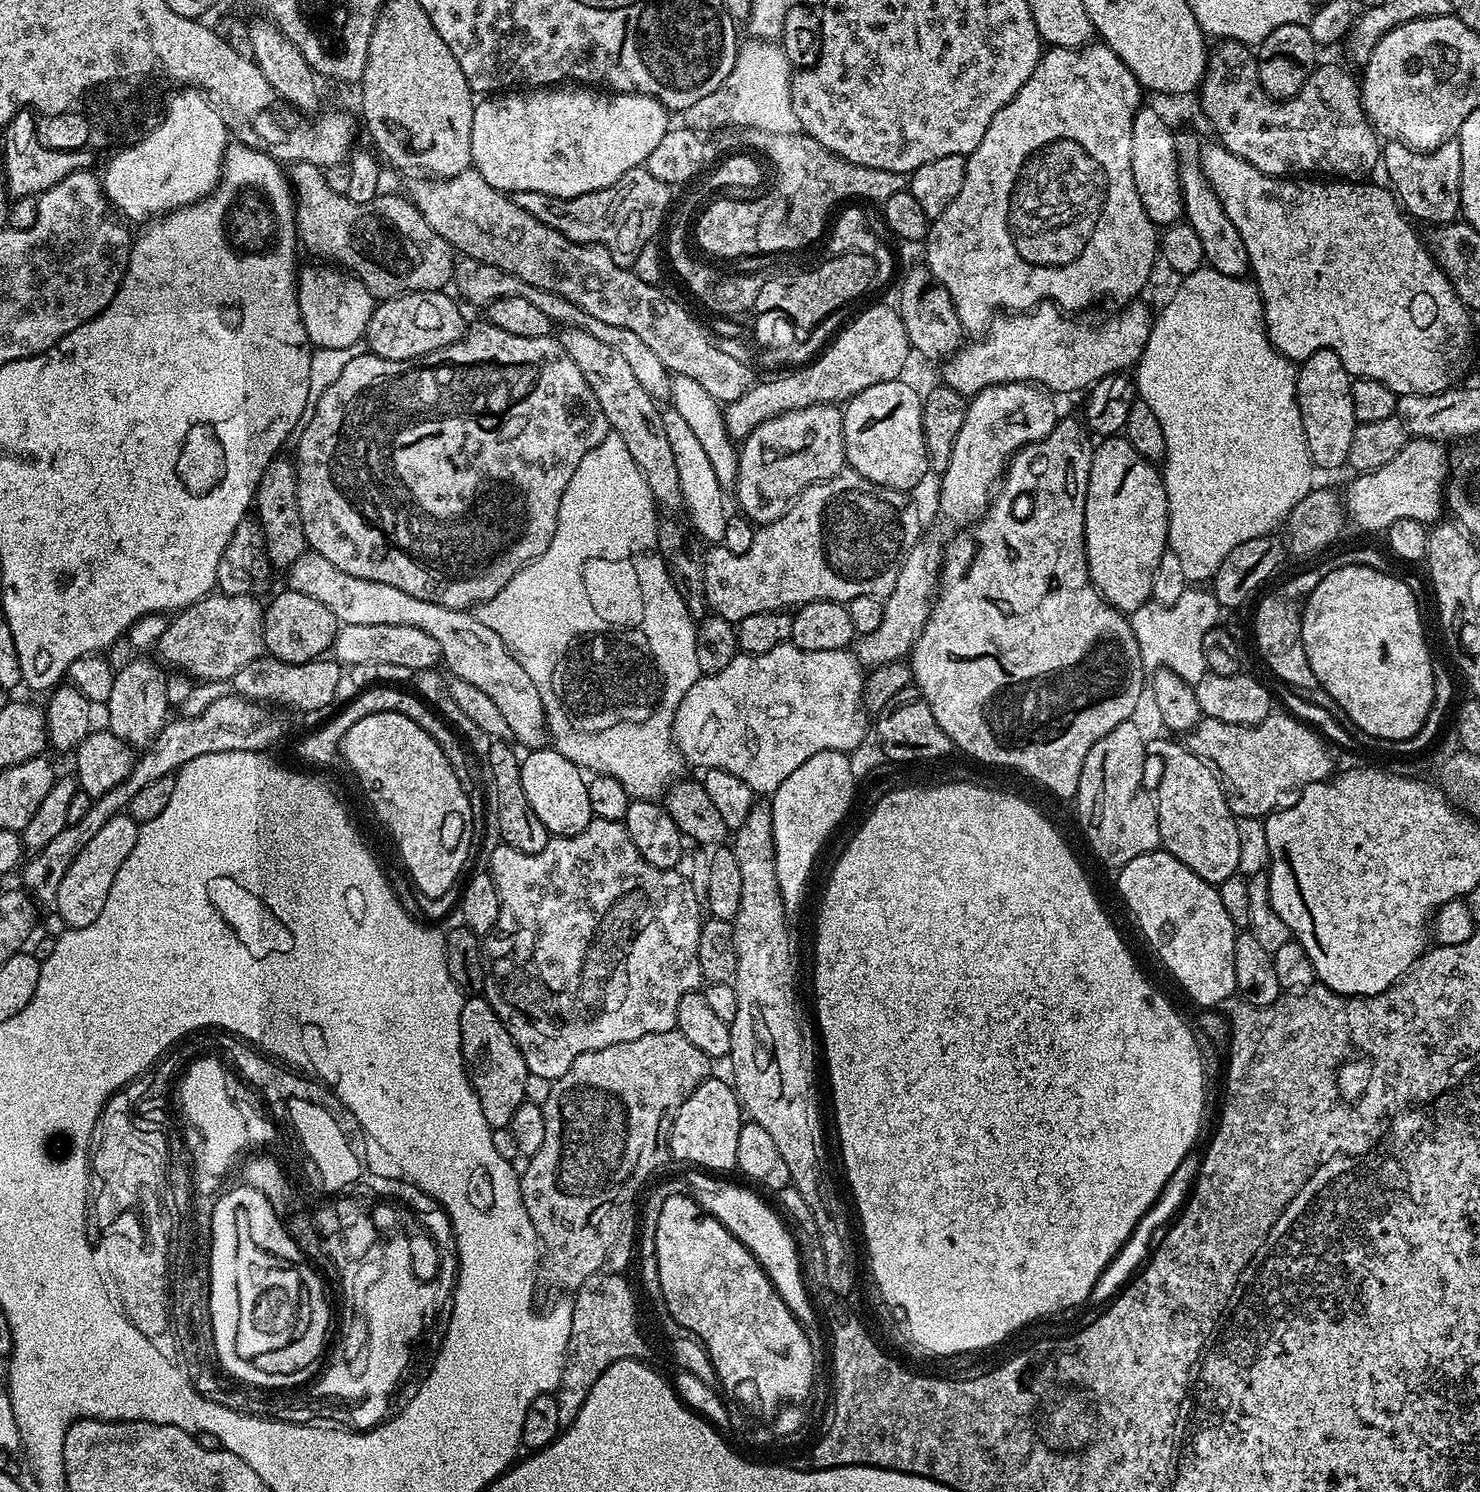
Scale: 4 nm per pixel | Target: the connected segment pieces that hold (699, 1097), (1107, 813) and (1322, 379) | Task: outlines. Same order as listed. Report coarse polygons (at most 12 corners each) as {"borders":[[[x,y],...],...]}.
{"borders":[[[727,1079],[702,1081],[668,1139],[673,1161],[736,1168],[742,1109]],[[1124,720],[1086,754],[1074,797],[1113,870],[1161,847],[1146,736]],[[1323,348],[1296,374],[1313,465],[1344,468],[1353,377]]]}

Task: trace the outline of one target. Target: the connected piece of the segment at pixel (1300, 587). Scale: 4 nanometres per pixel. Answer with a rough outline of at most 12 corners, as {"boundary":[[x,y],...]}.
{"boundary":[[1321,569],[1256,604],[1264,664],[1292,690],[1317,687],[1302,646],[1302,609]]}

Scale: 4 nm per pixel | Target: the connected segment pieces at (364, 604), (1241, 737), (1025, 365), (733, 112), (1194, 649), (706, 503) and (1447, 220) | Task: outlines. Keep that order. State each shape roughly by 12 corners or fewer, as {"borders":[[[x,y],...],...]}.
{"borders":[[[305,550],[287,587],[340,624],[414,626],[443,667],[498,706],[525,749],[545,743],[542,698],[468,610],[354,578]],[[1284,710],[1204,716],[1186,747],[1237,818],[1289,808],[1334,772],[1329,745]],[[1051,302],[997,315],[943,365],[966,398],[995,384],[1083,393],[1139,364],[1154,319],[1104,332]],[[748,38],[730,74],[679,113],[701,134],[801,131],[776,40]],[[1189,588],[1129,617],[1144,666],[1199,685],[1221,606]],[[661,409],[685,513],[710,544],[726,536],[725,489],[686,418]],[[1459,139],[1385,143],[1391,191],[1413,221],[1461,215]]]}

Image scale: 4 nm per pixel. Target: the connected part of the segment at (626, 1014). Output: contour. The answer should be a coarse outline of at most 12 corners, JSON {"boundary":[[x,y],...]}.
{"boundary":[[618,820],[488,860],[529,1073],[673,1031],[702,903]]}

